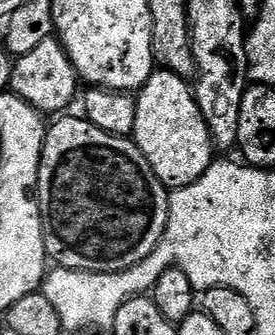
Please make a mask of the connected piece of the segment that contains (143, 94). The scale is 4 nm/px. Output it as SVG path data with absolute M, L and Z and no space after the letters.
M158 68L136 94L136 99L135 131L131 140L139 147L139 151L143 151L143 159L147 159L151 171L155 171L155 175L170 191L195 183L213 166L215 146L213 136L203 119L203 111L199 111L194 86L186 78L175 75L170 69Z

